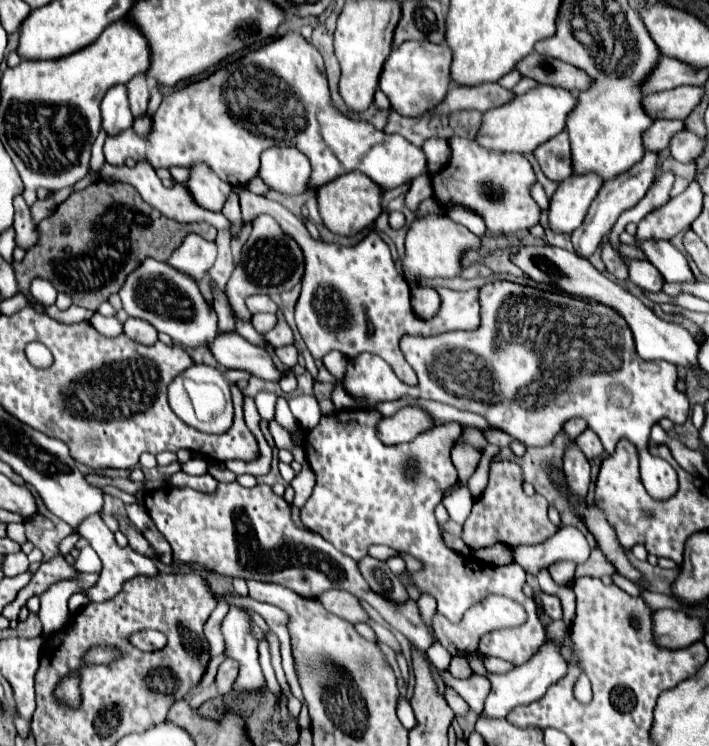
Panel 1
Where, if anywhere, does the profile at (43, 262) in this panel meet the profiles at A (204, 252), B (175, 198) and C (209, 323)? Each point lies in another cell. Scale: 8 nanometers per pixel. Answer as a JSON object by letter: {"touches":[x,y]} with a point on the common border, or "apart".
{"A":{"touches":[184,239]},"B":{"touches":[156,207]},"C":{"touches":[138,267]}}

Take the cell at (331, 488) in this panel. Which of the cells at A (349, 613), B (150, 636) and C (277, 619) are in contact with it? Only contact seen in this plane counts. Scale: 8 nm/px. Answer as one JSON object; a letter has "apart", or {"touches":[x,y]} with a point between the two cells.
{"A":"apart","B":"apart","C":"apart"}

